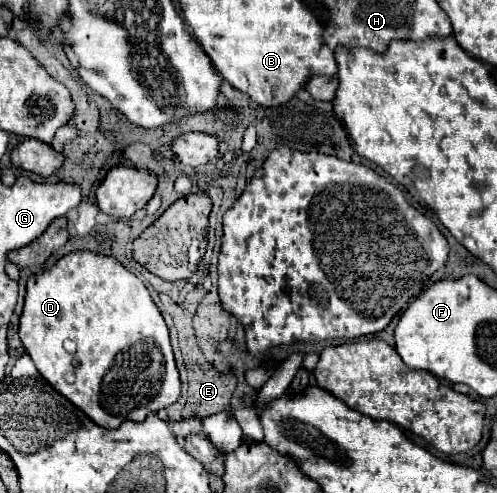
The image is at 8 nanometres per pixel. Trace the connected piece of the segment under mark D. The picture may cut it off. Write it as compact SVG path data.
M76 250L76 252L70 252L70 254L62 256L54 266L44 268L40 274L30 276L28 284L26 284L24 310L20 314L18 330L20 330L20 340L22 340L24 348L26 348L26 352L30 354L30 358L34 360L38 372L46 378L46 382L54 390L58 390L62 396L66 396L72 404L76 404L82 412L86 412L102 428L118 428L124 420L142 422L150 412L158 412L160 408L168 408L180 398L180 378L178 378L178 370L176 370L176 362L174 362L174 354L172 354L166 322L164 322L160 310L156 308L156 304L152 302L150 292L144 286L144 282L138 276L134 276L130 270L126 270L112 256L96 254L96 252L90 252L90 250Z

